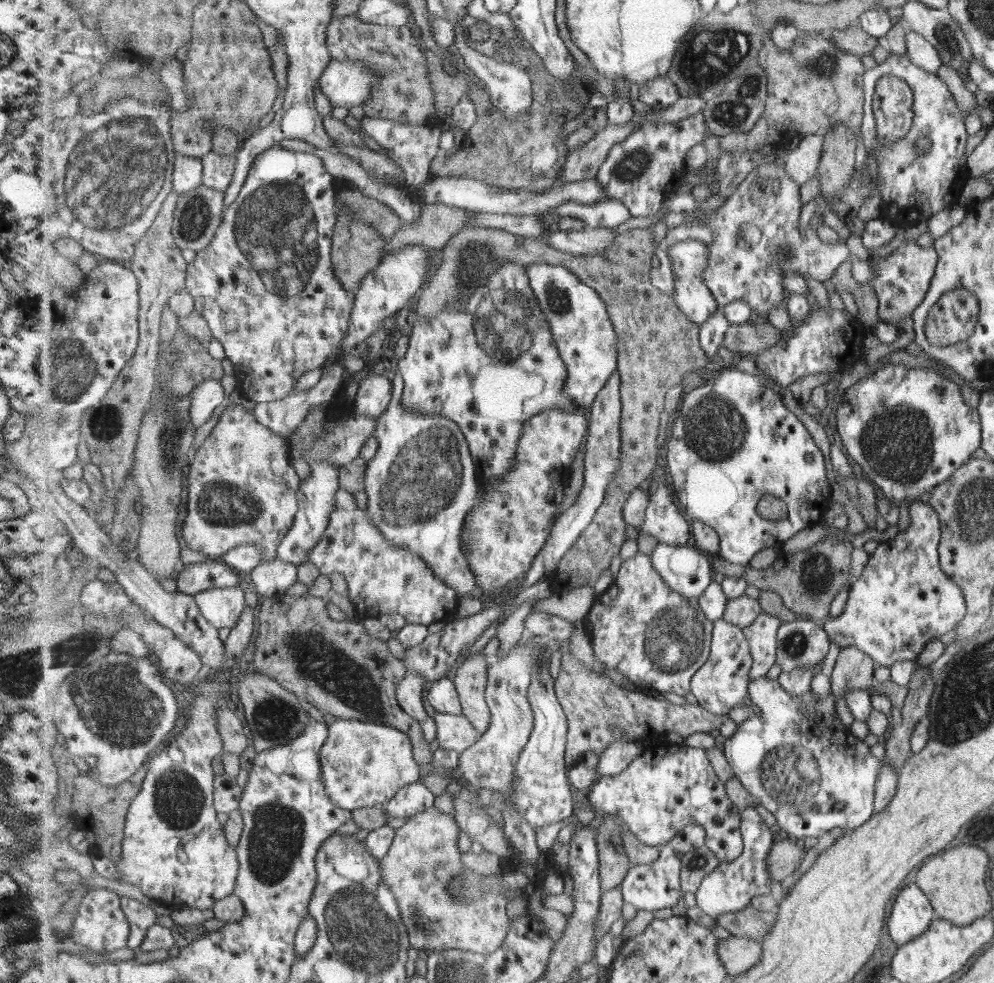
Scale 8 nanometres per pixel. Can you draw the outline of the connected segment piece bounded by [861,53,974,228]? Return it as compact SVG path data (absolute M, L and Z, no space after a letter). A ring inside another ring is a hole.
M890 53L885 61L867 69L864 74L865 86L865 105L864 122L862 123L861 133L866 151L878 157L878 182L880 183L881 194L881 215L888 222L897 227L911 226L919 220L926 221L930 216L937 212L944 211L945 208L958 204L959 196L965 192L965 184L974 177L970 176L967 170L967 156L969 156L969 134L965 125L965 112L961 112L961 104L957 104L957 96L953 96L953 88L941 80L941 76L936 73L927 72L913 64L908 57ZM885 75L895 76L904 80L909 88L912 89L912 127L909 128L907 135L900 140L880 140L878 125L873 110L873 99L877 83Z

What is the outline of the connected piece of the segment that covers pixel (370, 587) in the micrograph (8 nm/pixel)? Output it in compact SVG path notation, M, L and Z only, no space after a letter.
M339 489L336 498L335 511L329 515L329 527L325 529L325 535L321 536L321 542L309 551L308 562L318 566L321 573L326 575L338 572L344 576L348 598L355 607L358 619L378 619L381 615L395 613L404 617L408 624L421 624L428 627L434 622L447 621L454 617L460 598L457 592L449 588L445 580L441 580L421 556L397 544L393 546L393 542L381 532L381 528L377 528L377 525L371 522L368 510L360 510L357 507L353 492Z

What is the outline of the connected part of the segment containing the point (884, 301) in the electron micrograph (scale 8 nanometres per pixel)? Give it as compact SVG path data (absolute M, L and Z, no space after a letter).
M910 243L910 245L901 244L884 260L876 262L875 275L873 275L873 279L869 283L878 299L877 315L883 318L885 322L889 322L895 327L899 326L899 322L912 314L920 304L921 299L927 294L938 259L933 246L920 248Z

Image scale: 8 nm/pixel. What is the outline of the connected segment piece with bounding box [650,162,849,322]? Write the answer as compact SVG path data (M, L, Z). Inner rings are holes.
M775 162L759 165L719 208L708 213L697 208L693 222L666 231L656 251L656 265L650 271L653 285L672 295L675 281L669 277L667 250L675 242L686 238L704 242L708 247L709 265L702 274L719 307L724 308L733 301L743 299L753 307L755 318L771 322L771 311L787 304L787 298L783 298L783 277L787 271L795 271L803 278L826 282L833 278L833 272L845 260L849 260L827 256L825 242L819 240L815 227L808 225L805 232L799 229L799 214L803 206L799 198L800 187L789 177L786 168L780 168ZM755 225L761 233L756 246L746 244L743 238L745 230L749 226L755 228Z

